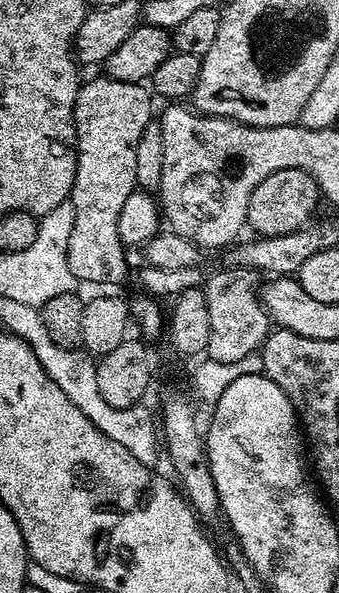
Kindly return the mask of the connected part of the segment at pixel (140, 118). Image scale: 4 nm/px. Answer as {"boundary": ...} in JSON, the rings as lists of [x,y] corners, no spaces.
{"boundary":[[[107,76],[85,81],[76,97],[76,183],[70,195],[76,207],[76,223],[74,232],[70,232],[68,263],[77,283],[120,282],[128,274],[126,248],[118,236],[118,216],[122,213],[122,204],[126,204],[126,196],[137,189],[138,140],[142,140],[142,132],[153,121],[151,97],[147,85],[119,82]]]}

